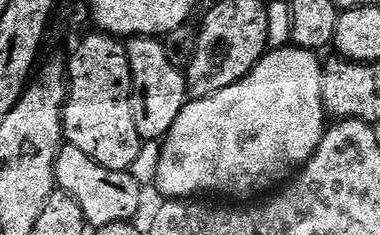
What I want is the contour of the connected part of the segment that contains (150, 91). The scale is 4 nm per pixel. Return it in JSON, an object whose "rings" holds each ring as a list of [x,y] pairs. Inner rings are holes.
{"rings":[[[135,35],[125,42],[125,46],[132,67],[132,119],[136,119],[136,131],[143,141],[161,142],[168,135],[172,123],[176,123],[176,115],[180,115],[186,106],[186,74],[172,67],[165,44],[157,36]]]}

